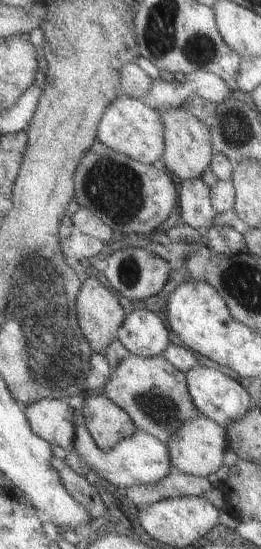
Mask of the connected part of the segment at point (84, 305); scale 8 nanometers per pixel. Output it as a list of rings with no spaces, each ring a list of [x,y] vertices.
[[[87,276],[76,296],[77,321],[93,353],[104,349],[117,338],[125,314],[116,296],[96,278]]]

